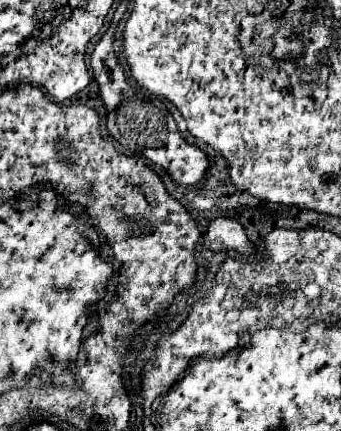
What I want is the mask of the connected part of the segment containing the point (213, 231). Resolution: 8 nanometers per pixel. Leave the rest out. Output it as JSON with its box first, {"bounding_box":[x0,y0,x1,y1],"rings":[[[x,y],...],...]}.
{"bounding_box":[205,218,255,254],"rings":[[[215,218],[209,222],[207,234],[205,234],[205,248],[209,248],[209,250],[237,250],[243,254],[255,252],[243,226],[231,218]]]}

